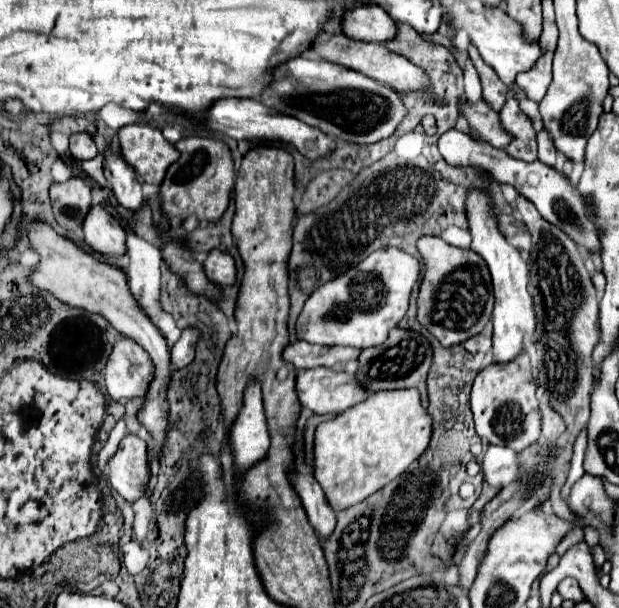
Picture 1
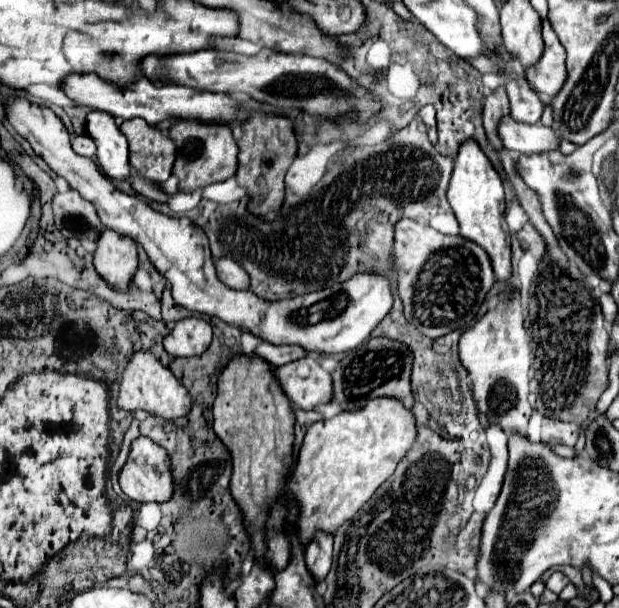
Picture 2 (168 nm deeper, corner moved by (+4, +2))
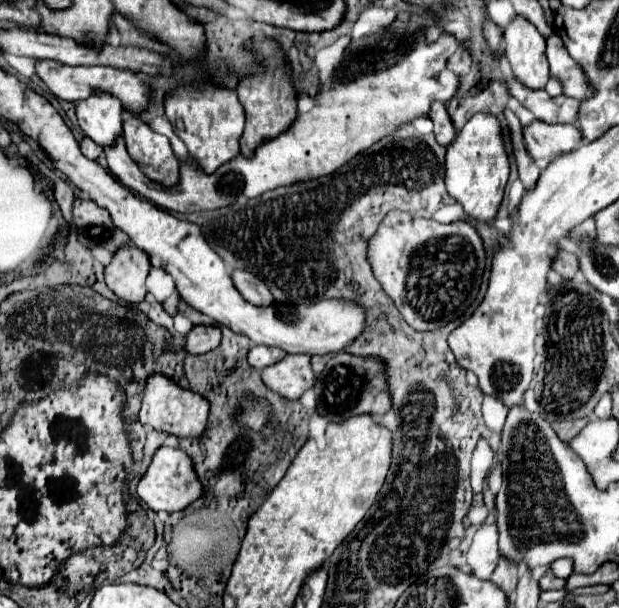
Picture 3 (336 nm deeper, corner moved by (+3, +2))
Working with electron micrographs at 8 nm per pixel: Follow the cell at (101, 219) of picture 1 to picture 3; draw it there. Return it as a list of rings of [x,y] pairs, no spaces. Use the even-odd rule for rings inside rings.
[[[125,243],[115,251],[111,263],[105,267],[105,283],[119,299],[137,305],[147,293],[145,279],[149,269],[147,253]]]

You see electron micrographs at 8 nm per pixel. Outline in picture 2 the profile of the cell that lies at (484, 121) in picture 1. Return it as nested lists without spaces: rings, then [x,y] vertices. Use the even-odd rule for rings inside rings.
[[[504,117],[500,121],[498,133],[504,141],[504,147],[520,155],[552,151],[552,149],[558,149],[560,145],[560,135],[554,127],[546,127],[542,123],[536,123],[536,125],[518,123],[512,117]]]

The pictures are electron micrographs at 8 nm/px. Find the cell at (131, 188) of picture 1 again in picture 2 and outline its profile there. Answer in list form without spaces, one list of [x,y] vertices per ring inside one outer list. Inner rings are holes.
[[[90,111],[86,115],[86,133],[94,139],[98,147],[96,159],[102,171],[114,181],[128,179],[128,141],[124,133],[120,133],[120,127],[116,125],[114,117],[104,111]]]

